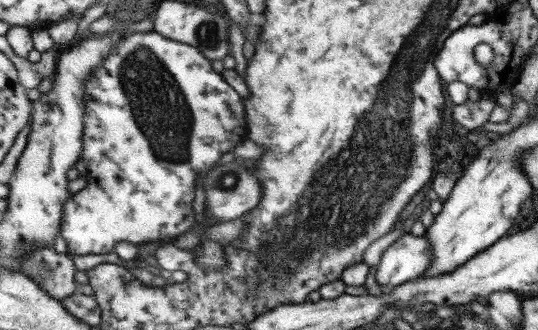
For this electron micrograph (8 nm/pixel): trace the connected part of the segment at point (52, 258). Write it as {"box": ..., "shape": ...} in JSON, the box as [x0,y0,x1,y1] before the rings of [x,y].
{"box":[25,247,78,300],"shape":[[[39,247],[25,257],[25,273],[41,277],[43,288],[57,300],[67,300],[78,292],[75,280],[77,266],[73,257],[57,252],[54,247]]]}

